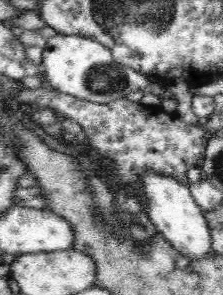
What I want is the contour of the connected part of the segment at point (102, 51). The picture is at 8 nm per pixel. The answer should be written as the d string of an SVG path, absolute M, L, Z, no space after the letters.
M57 33L46 42L41 65L43 68L43 78L50 82L53 89L94 103L107 104L114 100L126 98L131 92L139 92L139 90L149 90L149 92L152 92L160 99L168 96L165 86L161 87L159 83L151 83L146 76L143 76L134 68L119 64L112 56L110 48L107 48L106 45L101 44L97 40L93 40L91 37L79 36L74 33Z

